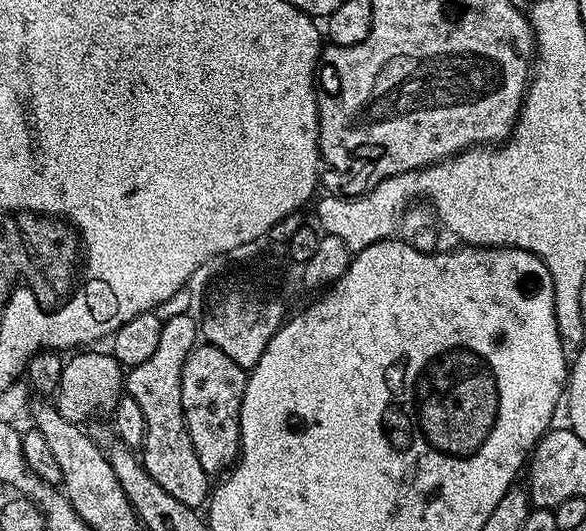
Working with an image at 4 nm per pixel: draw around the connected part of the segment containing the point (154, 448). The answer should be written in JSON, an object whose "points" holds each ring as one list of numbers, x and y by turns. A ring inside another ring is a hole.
{"points":[[188,313,171,317,163,323,155,353,138,367,128,368,123,387,128,395,135,397,139,409,143,409,143,418,147,420,143,448,143,464,147,473,183,505,201,509,206,506,211,494,211,477,203,465,199,465,199,457,195,457,195,445,191,445,191,437,187,433,181,396,183,365,199,343,199,323,192,317]]}

